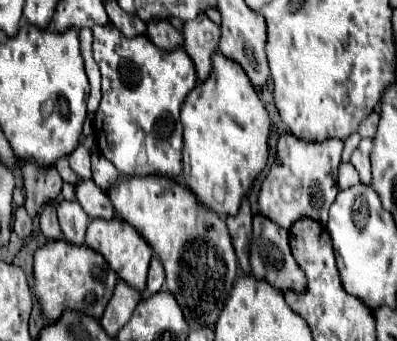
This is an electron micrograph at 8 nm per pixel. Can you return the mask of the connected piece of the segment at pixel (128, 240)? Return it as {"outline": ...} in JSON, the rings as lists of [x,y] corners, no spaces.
{"outline":[[[95,219],[95,221],[91,221],[87,227],[85,245],[95,249],[99,255],[103,255],[119,279],[133,285],[133,289],[137,289],[139,293],[145,293],[145,279],[147,279],[149,259],[151,259],[153,251],[147,245],[147,241],[143,241],[143,237],[127,221],[123,221],[123,219],[109,219],[109,221],[107,219]]]}

